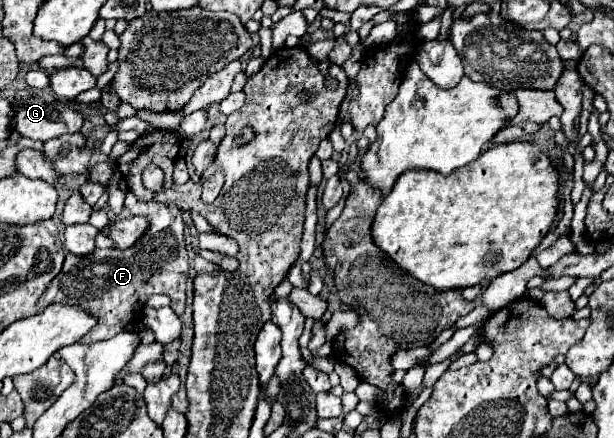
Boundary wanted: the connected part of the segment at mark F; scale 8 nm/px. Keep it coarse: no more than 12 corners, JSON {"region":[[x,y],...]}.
{"region":[[176,206],[150,220],[128,250],[68,252],[38,300],[96,314],[82,344],[136,330],[152,294],[186,308],[188,252]]}

